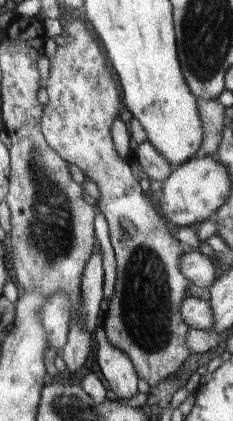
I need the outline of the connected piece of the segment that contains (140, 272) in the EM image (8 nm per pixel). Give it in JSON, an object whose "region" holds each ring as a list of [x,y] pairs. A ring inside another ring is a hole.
{"region":[[[72,21],[63,33],[66,33],[67,42],[64,46],[58,46],[55,56],[50,60],[50,77],[45,81],[48,104],[43,106],[40,127],[48,145],[69,165],[77,165],[99,189],[96,206],[102,211],[109,225],[117,273],[114,295],[109,299],[102,326],[108,341],[130,358],[136,375],[144,379],[154,391],[156,385],[174,375],[191,354],[186,341],[190,328],[184,323],[180,311],[191,286],[179,270],[183,247],[171,234],[168,221],[157,212],[155,202],[143,193],[139,181],[132,174],[130,163],[116,151],[111,127],[113,121],[120,118],[122,104],[100,45],[81,21]]]}

